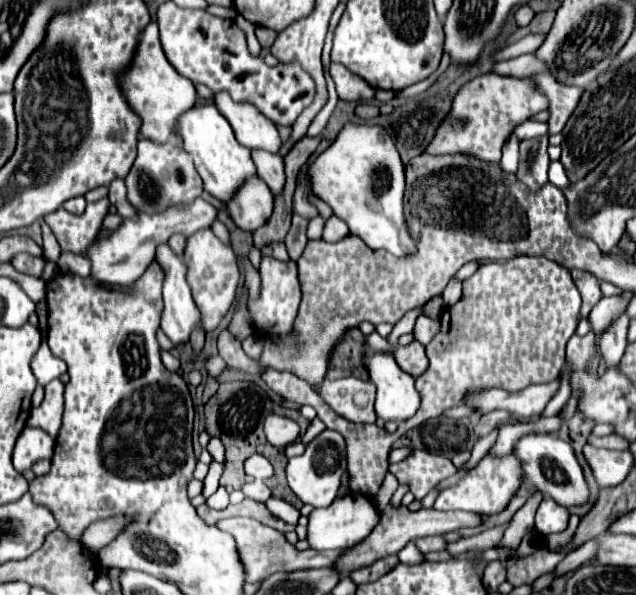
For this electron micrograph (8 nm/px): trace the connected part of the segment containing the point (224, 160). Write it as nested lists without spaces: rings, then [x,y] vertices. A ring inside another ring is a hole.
[[[208,104],[204,108],[190,108],[188,112],[182,114],[182,118],[178,120],[178,126],[184,138],[184,150],[192,156],[194,168],[198,170],[204,182],[204,190],[212,194],[214,198],[228,204],[238,192],[238,188],[242,188],[242,184],[246,184],[252,178],[258,178],[250,150],[238,144],[238,140],[234,138],[232,126],[218,112],[214,104]]]

